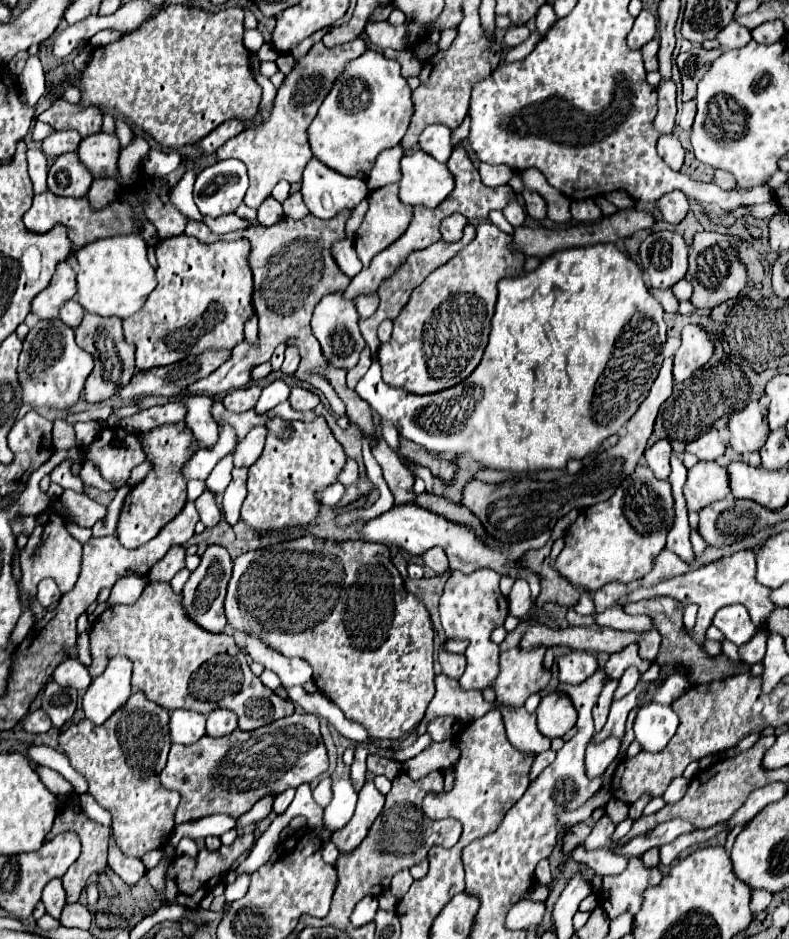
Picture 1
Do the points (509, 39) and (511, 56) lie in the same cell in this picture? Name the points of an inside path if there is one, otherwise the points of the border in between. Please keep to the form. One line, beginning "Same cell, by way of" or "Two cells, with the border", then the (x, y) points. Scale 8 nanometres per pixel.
Two cells, with the border (509, 49), (517, 47), (521, 45), (523, 42), (525, 42), (531, 36), (531, 32)

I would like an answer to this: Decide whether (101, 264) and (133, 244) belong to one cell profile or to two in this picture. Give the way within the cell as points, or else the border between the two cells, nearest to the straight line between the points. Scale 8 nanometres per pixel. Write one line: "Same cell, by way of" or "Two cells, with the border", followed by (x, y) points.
Same cell, by way of (131, 244)

